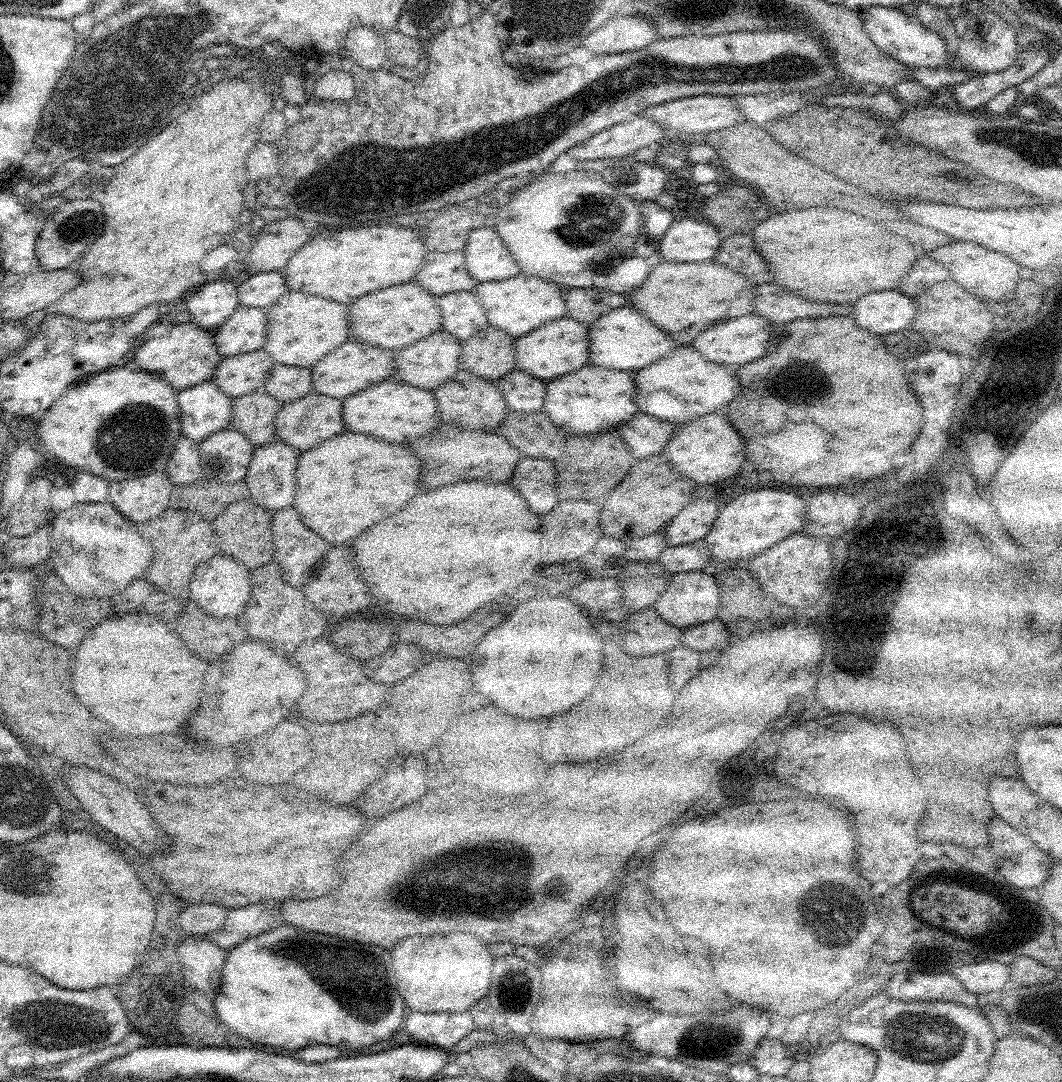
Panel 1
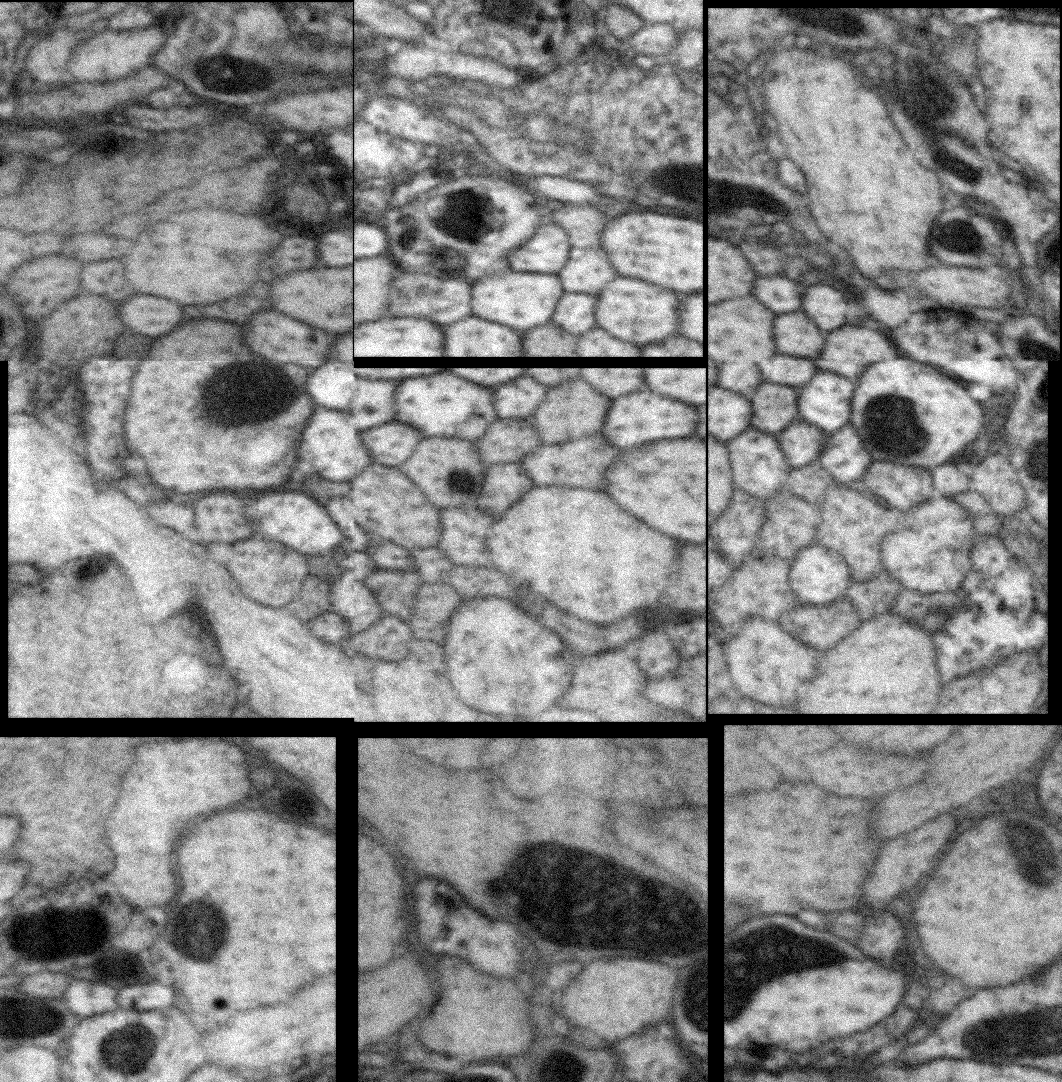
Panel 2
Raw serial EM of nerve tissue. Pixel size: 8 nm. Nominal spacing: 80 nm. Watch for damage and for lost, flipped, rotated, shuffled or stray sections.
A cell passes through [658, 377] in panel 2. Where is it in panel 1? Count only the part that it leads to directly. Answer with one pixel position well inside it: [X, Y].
[356, 366]

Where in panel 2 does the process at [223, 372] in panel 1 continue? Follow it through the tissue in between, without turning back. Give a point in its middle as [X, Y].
[783, 363]

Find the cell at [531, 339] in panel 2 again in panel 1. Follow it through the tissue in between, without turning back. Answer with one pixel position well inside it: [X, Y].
[491, 354]

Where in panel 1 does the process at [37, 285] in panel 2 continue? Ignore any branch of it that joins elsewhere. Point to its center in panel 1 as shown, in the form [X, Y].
[992, 276]

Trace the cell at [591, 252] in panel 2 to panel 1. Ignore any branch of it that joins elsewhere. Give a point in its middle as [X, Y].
[445, 273]

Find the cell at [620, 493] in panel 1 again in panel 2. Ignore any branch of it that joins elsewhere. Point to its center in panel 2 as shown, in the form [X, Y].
[381, 500]

